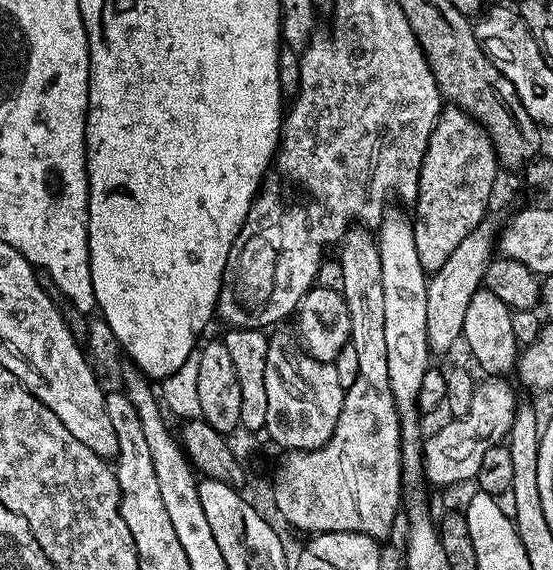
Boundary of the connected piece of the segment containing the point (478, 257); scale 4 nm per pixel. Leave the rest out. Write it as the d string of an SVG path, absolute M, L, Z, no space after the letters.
M480 225L453 249L449 261L441 265L427 281L427 300L425 301L425 325L427 341L436 356L443 355L456 342L460 342L465 312L469 309L469 301L473 301L473 293L483 287L483 274L493 260L493 248L497 243L497 231L488 225Z

